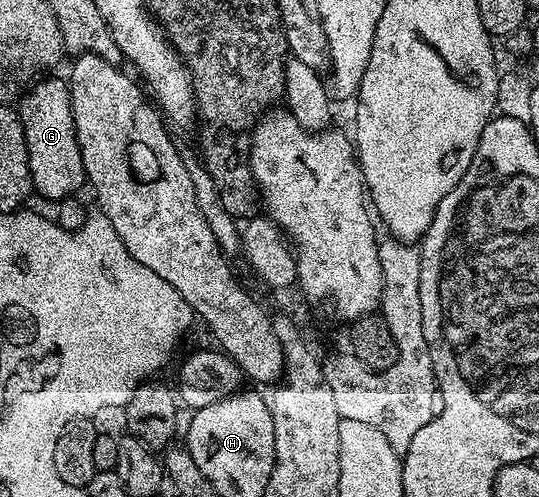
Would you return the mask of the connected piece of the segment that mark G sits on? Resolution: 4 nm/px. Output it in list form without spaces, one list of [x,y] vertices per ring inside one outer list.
[[[44,76],[33,81],[26,93],[19,99],[18,113],[22,128],[26,132],[26,152],[30,160],[32,189],[37,195],[49,198],[52,204],[71,198],[76,190],[85,189],[86,179],[82,152],[78,148],[78,136],[72,115],[72,97],[68,83],[63,77]]]

